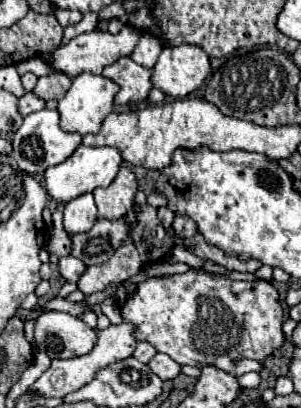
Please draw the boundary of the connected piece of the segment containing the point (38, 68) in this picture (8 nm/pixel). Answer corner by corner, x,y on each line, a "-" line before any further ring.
32,57
32,59
26,59
26,61
20,61
18,65
16,65
16,69
18,69
18,75
24,75
24,73
34,73
34,75
50,75
50,73
54,73
54,69
50,69
48,67
48,63
44,63
40,57

